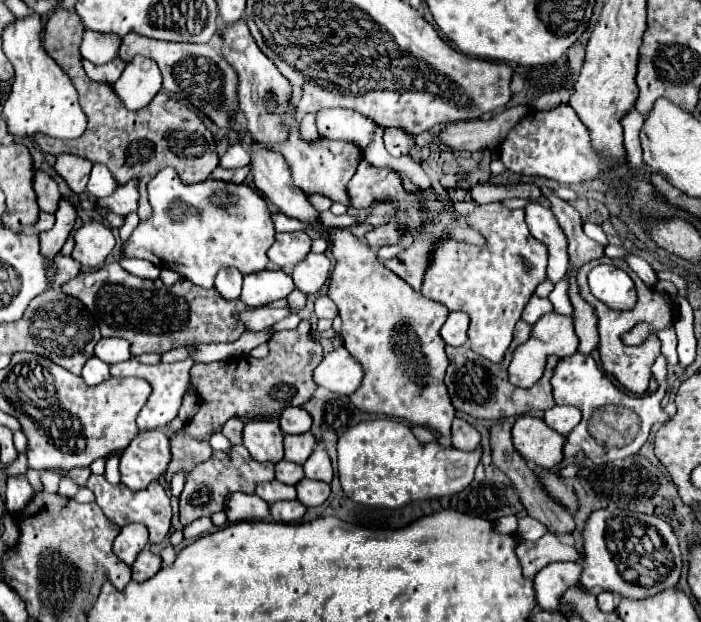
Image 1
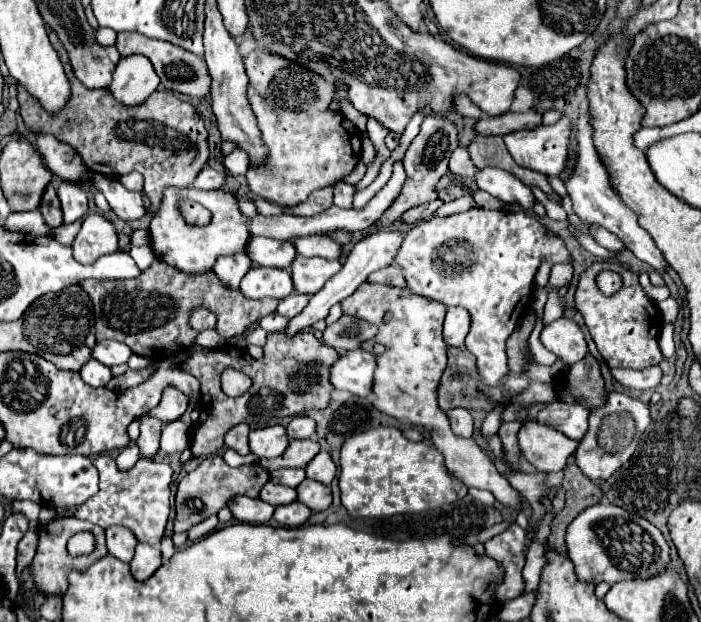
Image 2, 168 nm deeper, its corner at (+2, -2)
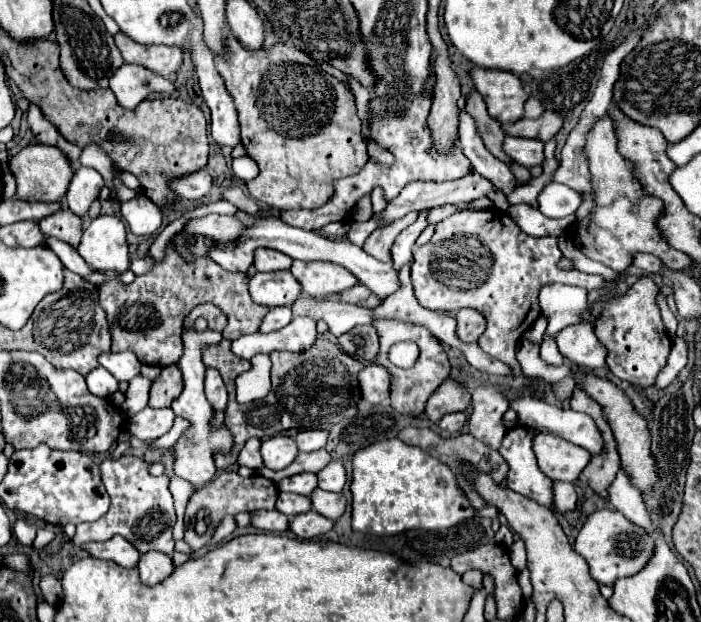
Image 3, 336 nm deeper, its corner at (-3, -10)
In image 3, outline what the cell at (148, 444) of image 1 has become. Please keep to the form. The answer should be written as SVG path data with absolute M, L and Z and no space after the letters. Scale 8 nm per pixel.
M144 408L142 412L138 412L128 420L128 430L138 440L152 442L164 436L172 428L172 422L174 422L174 412L170 408L162 408L162 410Z

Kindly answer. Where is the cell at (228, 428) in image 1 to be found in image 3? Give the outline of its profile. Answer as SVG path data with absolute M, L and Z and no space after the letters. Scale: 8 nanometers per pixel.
M250 438L246 440L242 452L238 454L238 464L240 466L248 466L252 470L262 468L262 456L260 456L260 440L258 438Z

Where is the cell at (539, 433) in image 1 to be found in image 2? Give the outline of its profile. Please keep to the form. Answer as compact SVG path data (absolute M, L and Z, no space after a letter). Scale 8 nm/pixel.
M525 422L519 430L521 452L539 472L545 474L563 470L567 458L577 450L577 446L579 442L567 438L563 432L537 422Z

